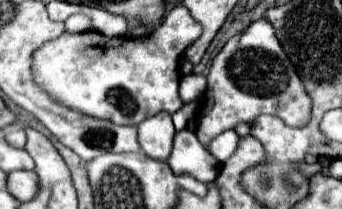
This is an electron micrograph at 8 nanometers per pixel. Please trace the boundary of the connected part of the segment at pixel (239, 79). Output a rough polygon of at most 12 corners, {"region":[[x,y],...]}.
{"region":[[266,19],[214,57],[204,147],[262,113],[292,127],[312,101]]}

